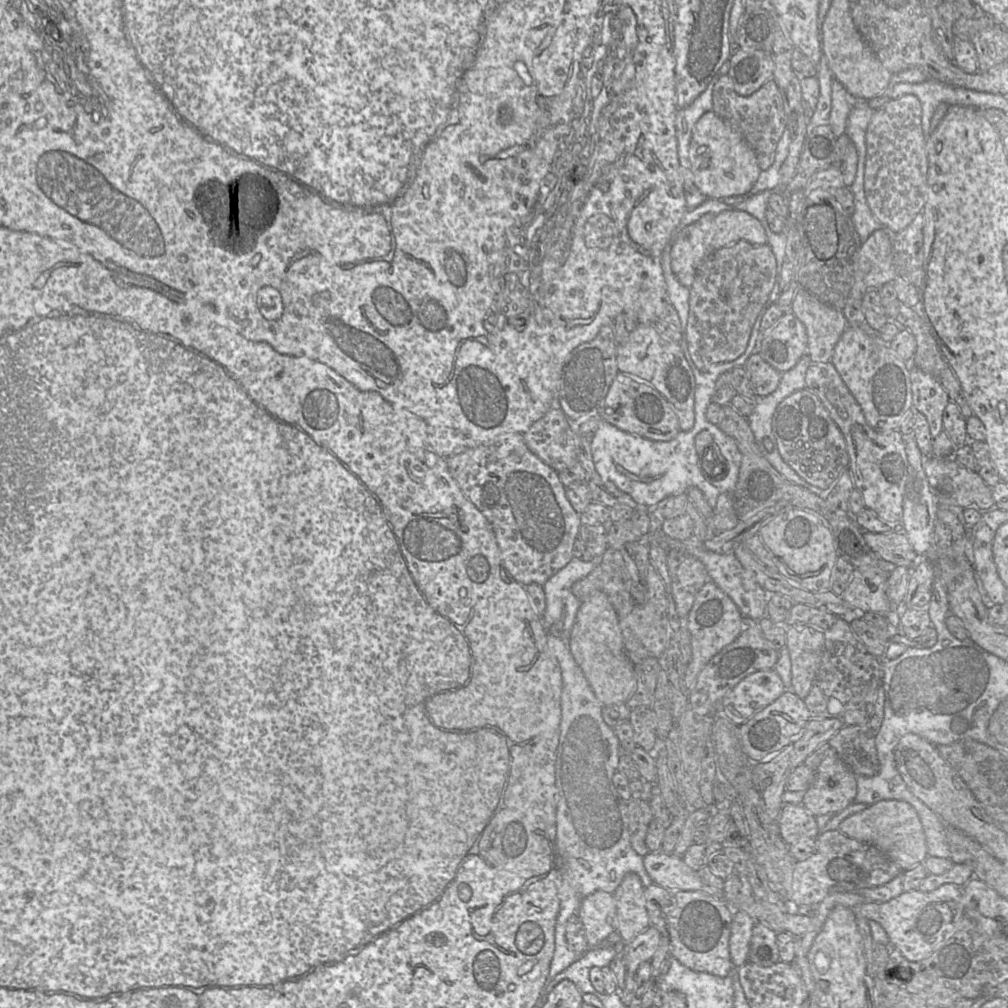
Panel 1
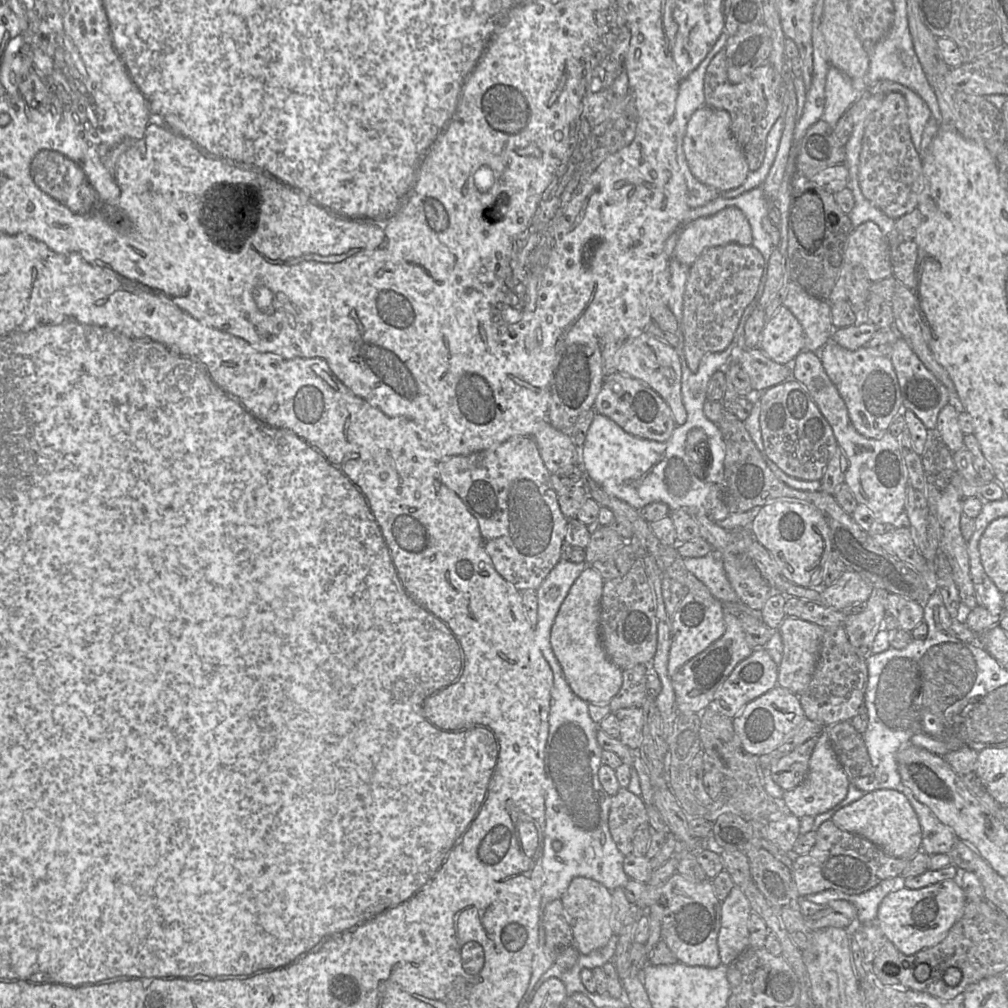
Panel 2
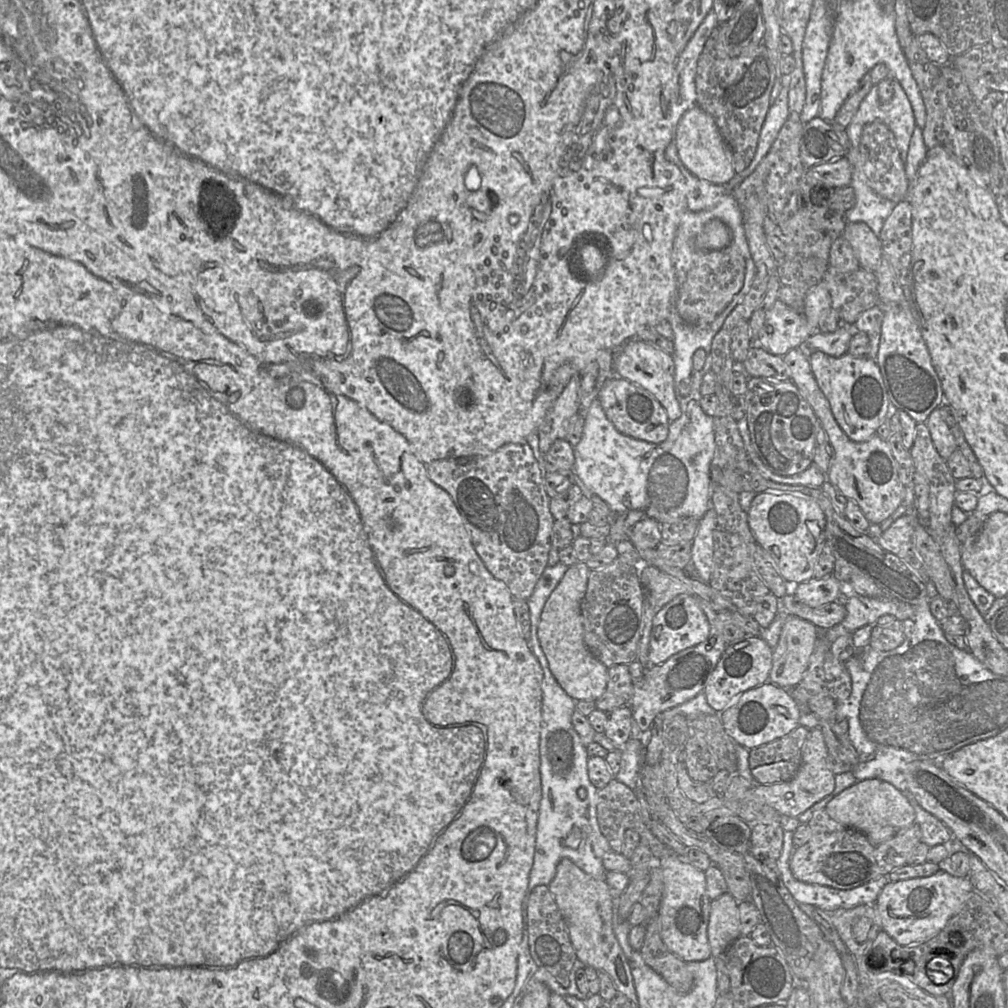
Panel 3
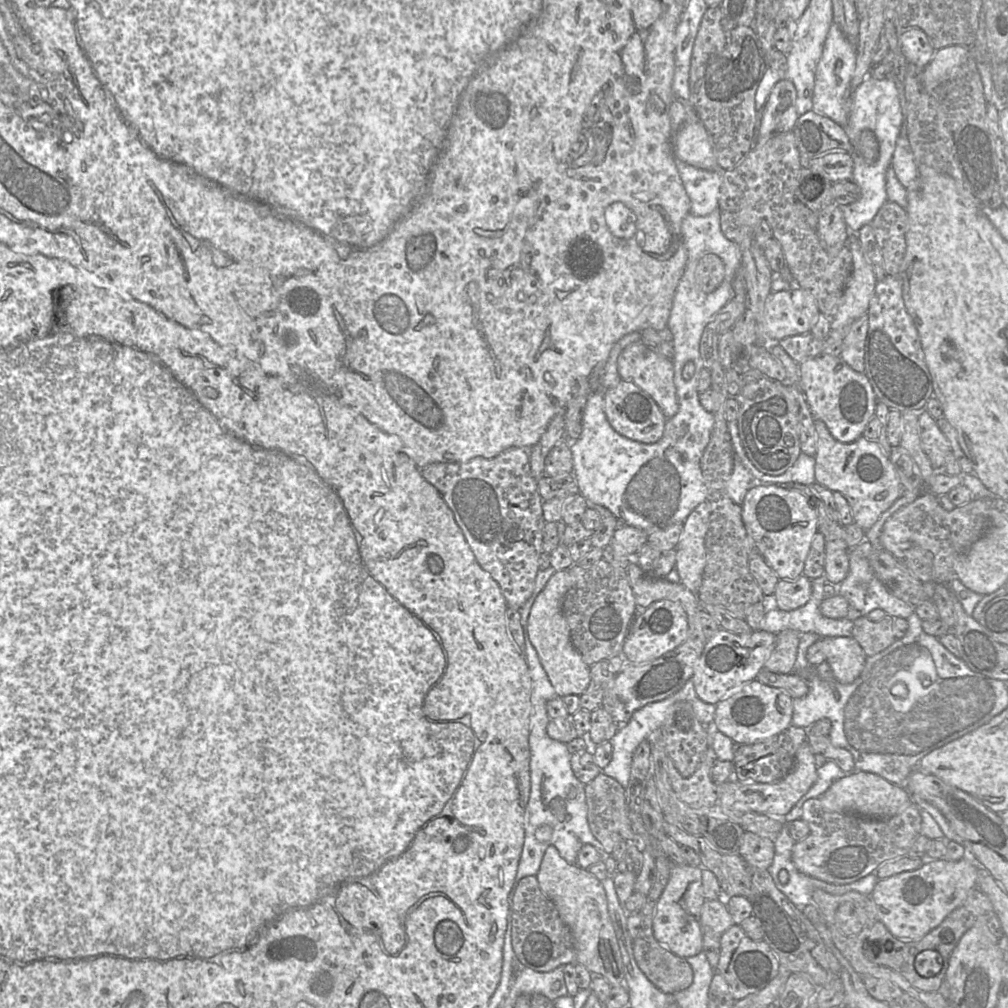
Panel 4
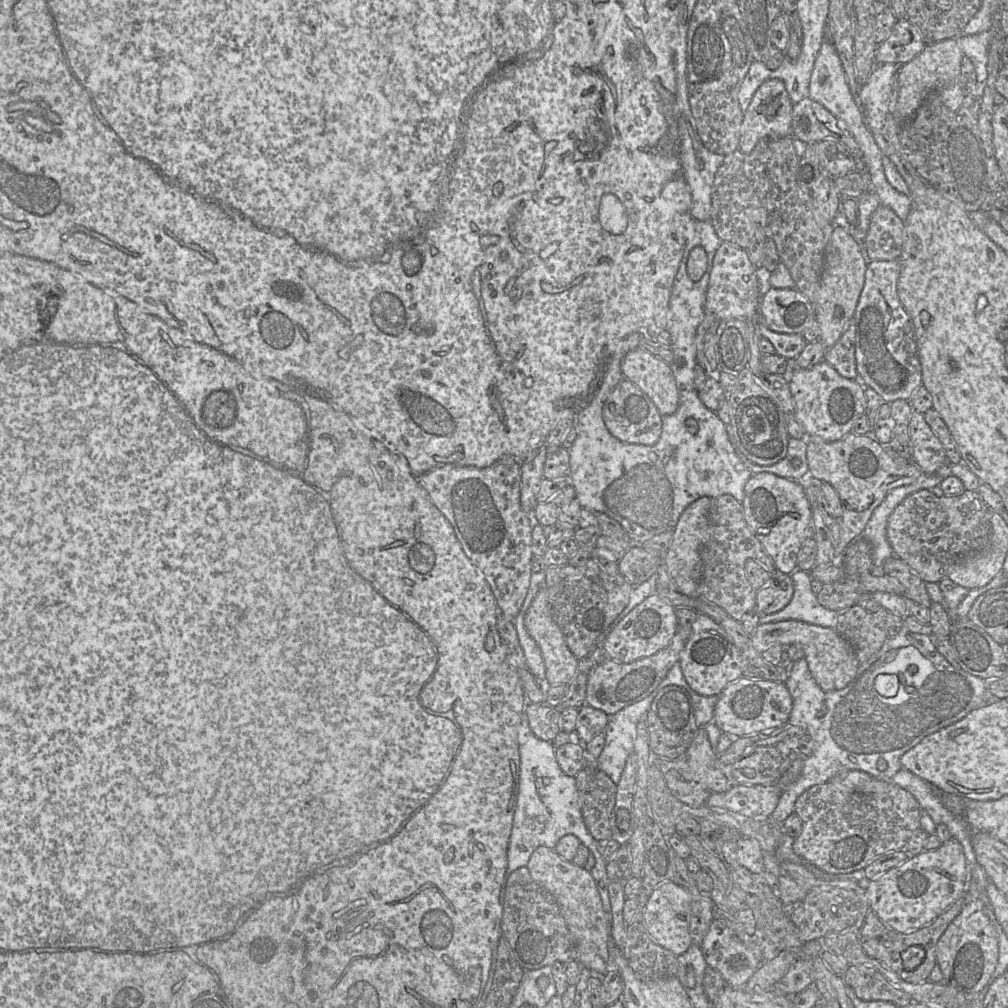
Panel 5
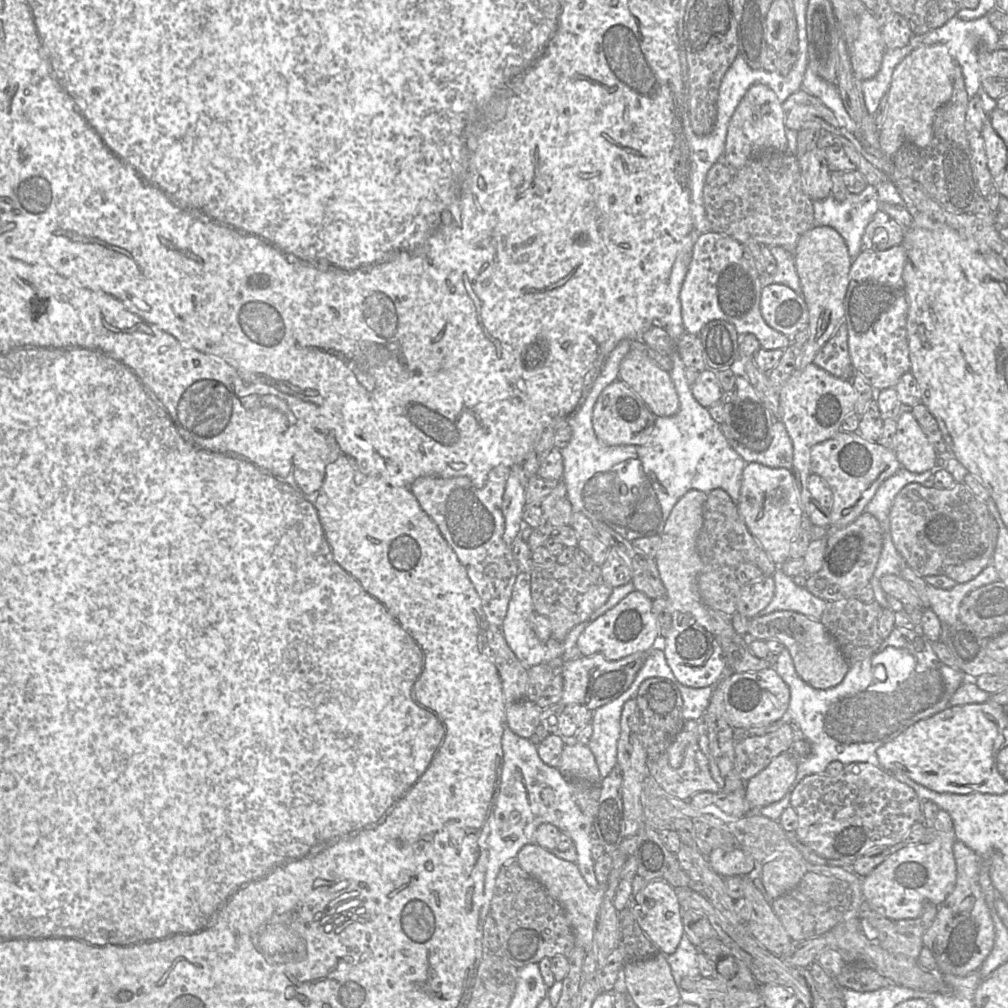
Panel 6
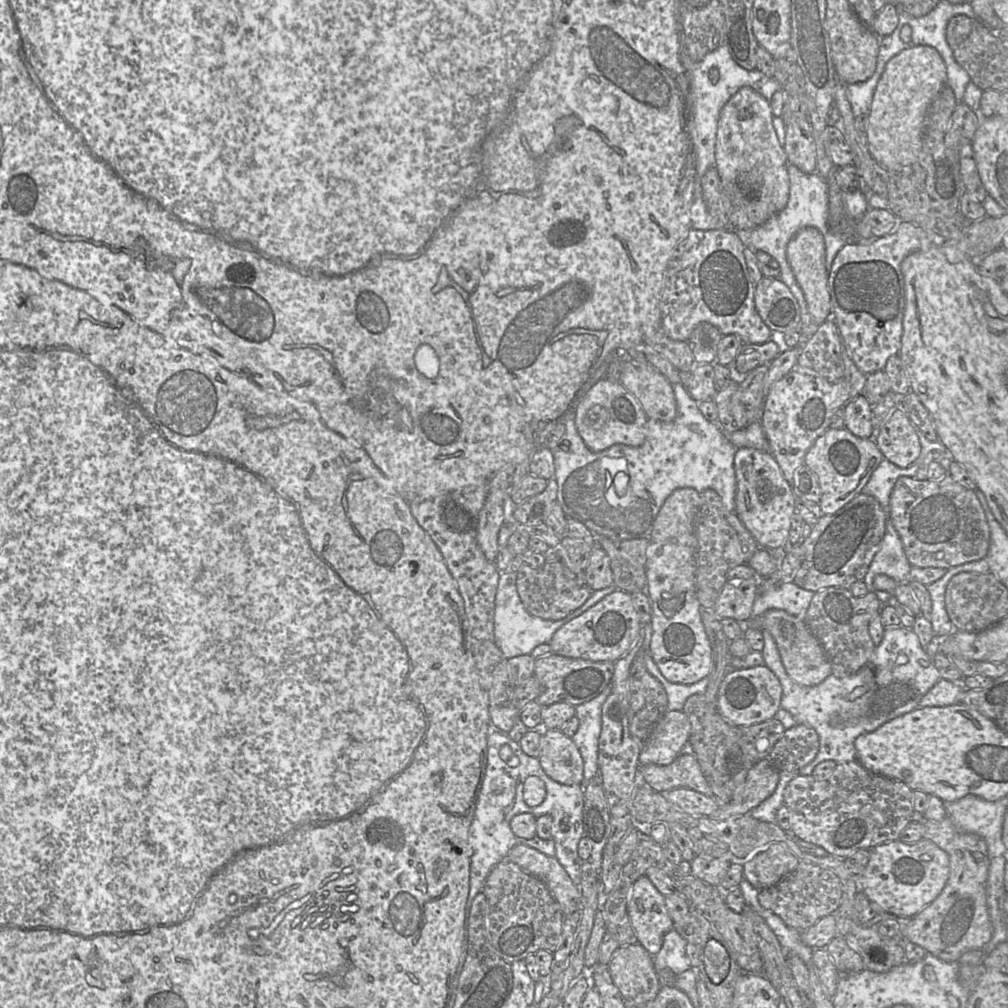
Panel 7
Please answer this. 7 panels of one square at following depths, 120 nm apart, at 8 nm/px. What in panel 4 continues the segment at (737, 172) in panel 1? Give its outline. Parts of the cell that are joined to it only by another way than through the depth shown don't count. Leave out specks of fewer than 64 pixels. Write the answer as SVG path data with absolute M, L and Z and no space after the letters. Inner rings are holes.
M691 120L672 138L674 156L697 168L718 170L719 165L714 154L708 133L699 120Z

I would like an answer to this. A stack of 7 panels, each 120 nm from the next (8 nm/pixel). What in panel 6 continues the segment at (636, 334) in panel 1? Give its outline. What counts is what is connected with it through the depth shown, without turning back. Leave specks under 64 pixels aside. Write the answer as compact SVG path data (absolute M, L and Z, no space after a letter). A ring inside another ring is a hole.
M629 352L623 359L619 379L648 406L655 417L669 417L679 410L678 395L669 372L640 352Z

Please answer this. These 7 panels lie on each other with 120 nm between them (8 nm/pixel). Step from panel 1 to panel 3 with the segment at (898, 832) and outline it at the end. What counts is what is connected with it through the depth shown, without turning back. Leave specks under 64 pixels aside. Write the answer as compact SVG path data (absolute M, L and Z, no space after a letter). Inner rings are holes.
M880 779L857 781L833 797L825 810L833 820L864 833L874 845L887 841L899 830L915 823L915 811L908 799L892 784Z

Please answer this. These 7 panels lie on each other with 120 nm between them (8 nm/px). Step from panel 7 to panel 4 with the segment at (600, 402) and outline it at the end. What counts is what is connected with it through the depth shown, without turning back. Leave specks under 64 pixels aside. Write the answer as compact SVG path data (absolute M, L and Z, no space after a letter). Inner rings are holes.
M620 380L614 387L606 391L604 412L609 424L617 433L645 444L652 444L661 439L667 420L648 393L633 382L626 380Z

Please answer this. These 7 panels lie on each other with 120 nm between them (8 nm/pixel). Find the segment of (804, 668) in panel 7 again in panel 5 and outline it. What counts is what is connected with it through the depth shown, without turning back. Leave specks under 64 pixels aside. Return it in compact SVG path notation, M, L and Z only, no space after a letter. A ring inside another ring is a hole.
M796 620L762 623L750 635L750 639L752 647L758 653L762 653L774 645L800 646L813 678L825 691L838 691L846 687L855 678L860 665L849 643L833 628Z

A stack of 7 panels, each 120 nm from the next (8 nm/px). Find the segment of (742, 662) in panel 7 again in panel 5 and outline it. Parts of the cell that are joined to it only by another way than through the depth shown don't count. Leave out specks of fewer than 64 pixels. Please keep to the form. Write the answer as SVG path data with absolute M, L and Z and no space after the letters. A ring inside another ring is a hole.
M905 625L902 626L901 630L896 636L889 637L882 648L876 654L874 654L866 662L859 665L855 678L846 687L838 691L823 690L813 678L808 668L807 661L804 658L791 662L789 676L785 682L785 685L792 697L792 711L788 722L792 725L805 729L815 741L816 746L814 752L805 758L802 773L799 779L794 784L791 784L786 789L783 789L782 794L779 798L779 802L771 815L772 818L781 823L789 815L795 813L795 803L803 792L814 785L829 782L835 776L837 770L840 767L846 767L848 770L865 771L878 780L892 781L893 776L902 769L901 757L904 753L912 749L928 735L963 719L967 714L975 709L989 705L990 701L988 701L988 698L989 694L991 694L991 692L988 690L987 681L968 672L965 672L960 668L952 666L945 659L945 657L938 652L935 645L931 641L930 636L914 633L910 631Z

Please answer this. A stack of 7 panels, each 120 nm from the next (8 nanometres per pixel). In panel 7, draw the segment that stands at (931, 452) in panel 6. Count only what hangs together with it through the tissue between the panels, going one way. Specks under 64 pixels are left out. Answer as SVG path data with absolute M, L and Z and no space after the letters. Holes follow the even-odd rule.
M895 409L882 424L875 443L884 458L905 468L920 455L921 444L914 425L903 409Z

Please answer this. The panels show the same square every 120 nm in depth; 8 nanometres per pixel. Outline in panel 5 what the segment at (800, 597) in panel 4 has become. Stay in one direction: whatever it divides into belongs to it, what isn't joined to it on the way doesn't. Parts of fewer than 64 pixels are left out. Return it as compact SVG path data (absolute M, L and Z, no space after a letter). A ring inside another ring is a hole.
M771 574L771 580L756 591L755 611L759 615L776 613L785 608L791 601L794 586L790 575Z

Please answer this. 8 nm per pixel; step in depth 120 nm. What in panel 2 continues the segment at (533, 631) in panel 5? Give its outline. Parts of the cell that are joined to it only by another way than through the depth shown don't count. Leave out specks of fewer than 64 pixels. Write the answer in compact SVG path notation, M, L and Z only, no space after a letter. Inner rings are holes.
M591 565L571 586L555 617L550 633L552 650L572 691L587 703L609 704L622 686L622 669L606 655L599 633L600 602L604 580Z

